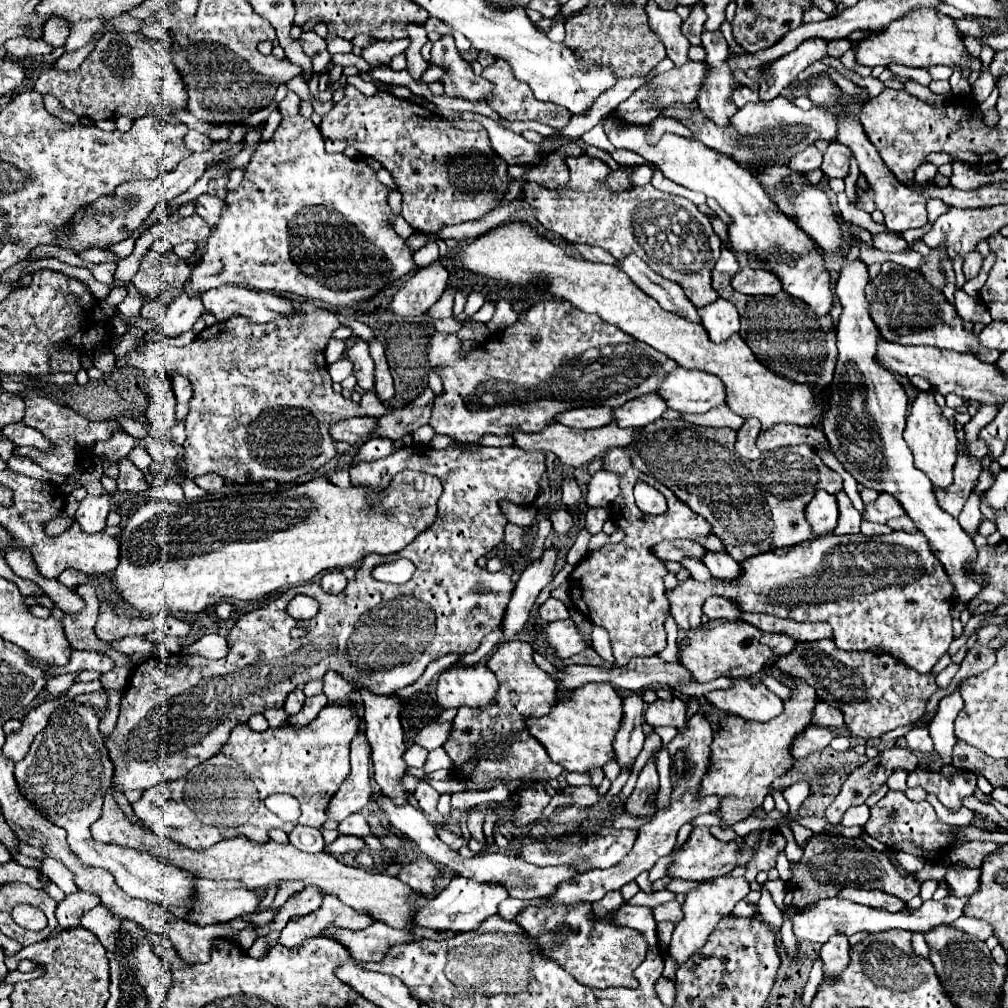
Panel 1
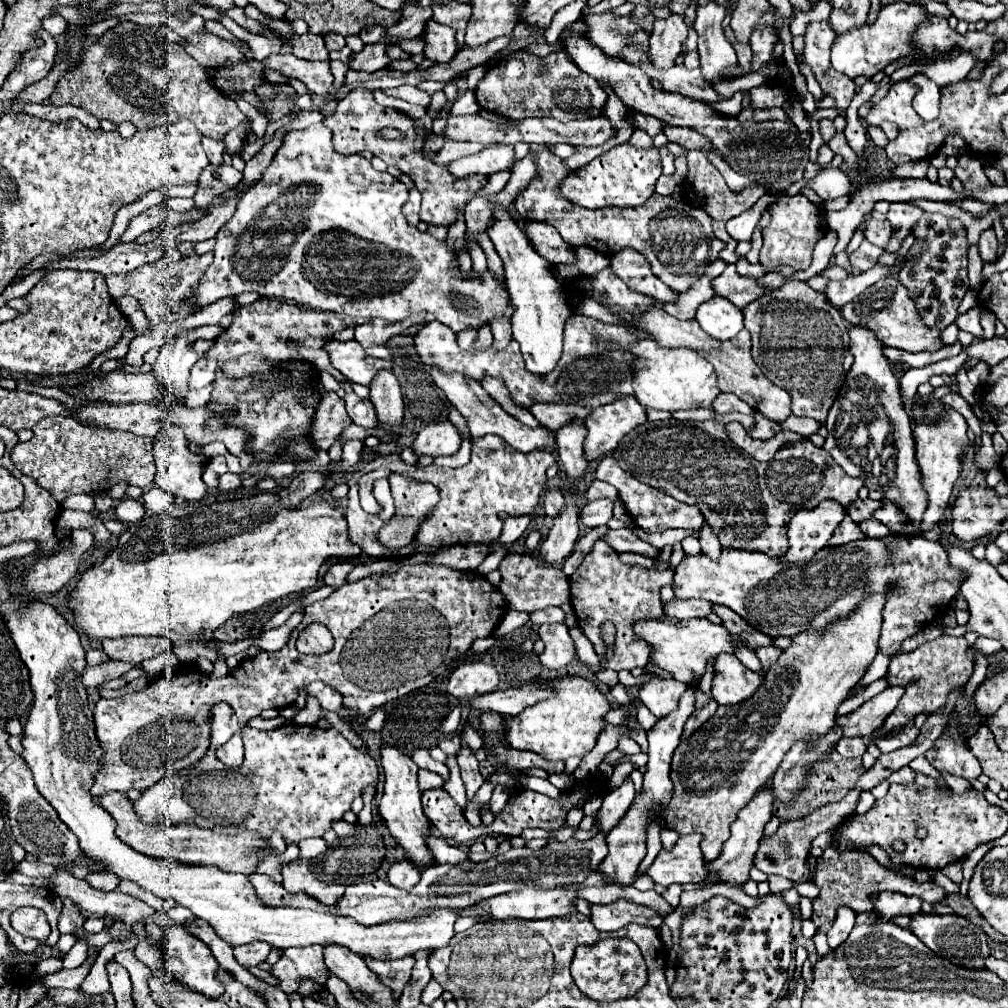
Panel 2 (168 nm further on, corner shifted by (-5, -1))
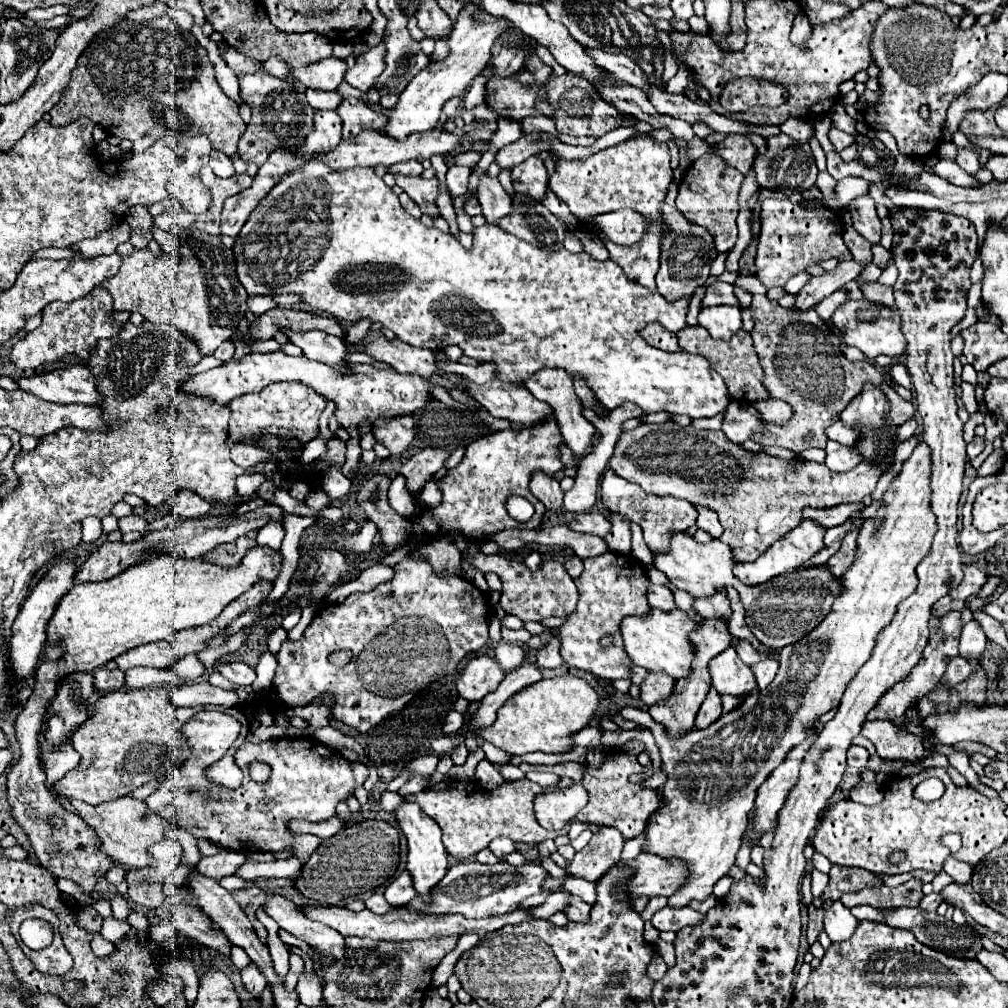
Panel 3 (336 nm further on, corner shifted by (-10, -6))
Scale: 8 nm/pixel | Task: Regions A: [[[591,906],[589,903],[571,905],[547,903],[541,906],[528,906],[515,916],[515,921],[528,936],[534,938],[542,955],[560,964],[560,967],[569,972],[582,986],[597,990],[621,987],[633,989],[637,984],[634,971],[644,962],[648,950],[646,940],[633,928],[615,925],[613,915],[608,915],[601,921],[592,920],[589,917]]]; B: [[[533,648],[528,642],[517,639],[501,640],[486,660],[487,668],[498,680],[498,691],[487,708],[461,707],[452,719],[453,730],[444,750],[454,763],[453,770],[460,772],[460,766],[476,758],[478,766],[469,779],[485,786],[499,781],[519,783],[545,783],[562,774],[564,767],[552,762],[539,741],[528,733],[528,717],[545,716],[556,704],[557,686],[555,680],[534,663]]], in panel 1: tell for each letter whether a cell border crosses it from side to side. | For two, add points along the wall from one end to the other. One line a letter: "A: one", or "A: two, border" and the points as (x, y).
A: one
B: one

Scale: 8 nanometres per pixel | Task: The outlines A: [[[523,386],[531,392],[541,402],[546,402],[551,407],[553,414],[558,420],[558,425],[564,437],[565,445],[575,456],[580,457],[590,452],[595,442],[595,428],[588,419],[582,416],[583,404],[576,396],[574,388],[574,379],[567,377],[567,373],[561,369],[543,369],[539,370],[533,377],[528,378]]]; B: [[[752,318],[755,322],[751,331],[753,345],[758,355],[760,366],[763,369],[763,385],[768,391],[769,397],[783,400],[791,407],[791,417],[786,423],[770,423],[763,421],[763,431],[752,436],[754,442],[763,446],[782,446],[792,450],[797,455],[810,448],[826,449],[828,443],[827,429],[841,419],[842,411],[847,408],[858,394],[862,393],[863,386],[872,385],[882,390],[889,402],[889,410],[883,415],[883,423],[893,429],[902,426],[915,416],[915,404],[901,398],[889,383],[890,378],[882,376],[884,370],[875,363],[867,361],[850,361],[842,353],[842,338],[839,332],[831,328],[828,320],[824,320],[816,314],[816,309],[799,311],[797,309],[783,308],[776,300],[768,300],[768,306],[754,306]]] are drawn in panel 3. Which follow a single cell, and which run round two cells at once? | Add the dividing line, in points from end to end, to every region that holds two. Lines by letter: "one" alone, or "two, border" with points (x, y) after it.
A: one
B: one

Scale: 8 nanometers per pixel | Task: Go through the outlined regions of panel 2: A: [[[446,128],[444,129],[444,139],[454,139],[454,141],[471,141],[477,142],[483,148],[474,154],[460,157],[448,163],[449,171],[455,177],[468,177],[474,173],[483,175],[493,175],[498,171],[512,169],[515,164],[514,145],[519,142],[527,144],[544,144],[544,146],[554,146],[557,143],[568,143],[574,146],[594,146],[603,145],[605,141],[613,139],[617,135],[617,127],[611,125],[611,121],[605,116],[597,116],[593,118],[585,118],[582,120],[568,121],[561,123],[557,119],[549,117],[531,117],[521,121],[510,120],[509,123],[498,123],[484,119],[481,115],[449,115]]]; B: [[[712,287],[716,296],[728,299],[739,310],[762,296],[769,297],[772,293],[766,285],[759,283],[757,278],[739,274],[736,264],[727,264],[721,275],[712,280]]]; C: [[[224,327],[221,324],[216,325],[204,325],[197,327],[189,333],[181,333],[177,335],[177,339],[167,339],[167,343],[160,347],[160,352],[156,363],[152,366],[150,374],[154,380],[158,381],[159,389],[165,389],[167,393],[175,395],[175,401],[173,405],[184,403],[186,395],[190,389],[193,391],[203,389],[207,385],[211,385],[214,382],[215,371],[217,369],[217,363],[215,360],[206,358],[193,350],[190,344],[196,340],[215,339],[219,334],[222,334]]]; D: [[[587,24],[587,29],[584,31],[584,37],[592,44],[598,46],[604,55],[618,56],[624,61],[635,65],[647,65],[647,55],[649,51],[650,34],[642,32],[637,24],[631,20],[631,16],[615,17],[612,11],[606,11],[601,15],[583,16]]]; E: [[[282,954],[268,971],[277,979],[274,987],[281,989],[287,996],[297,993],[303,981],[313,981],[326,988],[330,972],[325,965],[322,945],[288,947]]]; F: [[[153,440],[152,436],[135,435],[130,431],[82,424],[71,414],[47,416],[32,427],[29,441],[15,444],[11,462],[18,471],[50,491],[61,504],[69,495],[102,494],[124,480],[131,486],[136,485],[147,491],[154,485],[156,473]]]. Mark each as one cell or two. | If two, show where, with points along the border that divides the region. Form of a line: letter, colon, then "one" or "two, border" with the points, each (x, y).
A: two, border (513, 145), (492, 142), (483, 147)
B: one
C: two, border (200, 357), (190, 368), (187, 377), (187, 385), (190, 388)
D: one
E: one
F: one

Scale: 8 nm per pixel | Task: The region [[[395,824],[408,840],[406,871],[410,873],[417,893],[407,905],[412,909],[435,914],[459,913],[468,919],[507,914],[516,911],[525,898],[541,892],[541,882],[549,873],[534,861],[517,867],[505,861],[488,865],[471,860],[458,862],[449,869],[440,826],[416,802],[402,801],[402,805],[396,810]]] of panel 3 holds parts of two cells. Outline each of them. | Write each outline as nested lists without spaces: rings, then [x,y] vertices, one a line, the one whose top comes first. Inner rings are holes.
[[[402,801],[396,810],[396,826],[408,840],[406,871],[410,873],[414,891],[424,903],[430,903],[433,888],[439,885],[448,871],[447,853],[442,843],[442,832],[438,823],[420,809],[416,802]]]
[[[474,860],[458,862],[456,866],[448,869],[444,879],[433,888],[430,903],[422,902],[416,895],[407,907],[435,914],[459,913],[468,919],[499,916],[516,911],[525,898],[541,892],[541,882],[548,873],[542,865],[535,864],[534,861],[528,861],[528,864],[519,867],[512,866],[505,861],[494,865],[481,864]]]

